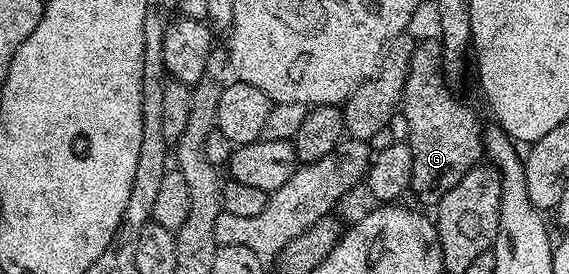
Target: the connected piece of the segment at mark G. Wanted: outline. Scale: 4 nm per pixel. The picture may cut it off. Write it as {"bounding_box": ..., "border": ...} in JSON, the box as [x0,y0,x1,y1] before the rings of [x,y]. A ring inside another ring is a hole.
{"bounding_box":[401,40,484,203],"border":[[[438,40],[419,41],[415,50],[411,52],[411,62],[409,71],[405,79],[405,91],[403,92],[403,103],[401,106],[401,117],[407,120],[406,144],[411,147],[413,155],[413,175],[411,176],[410,192],[416,193],[423,201],[438,203],[472,167],[480,164],[483,152],[483,131],[484,126],[479,125],[479,117],[470,109],[463,105],[463,101],[454,93],[449,84],[447,74],[443,70],[443,46]]]}

